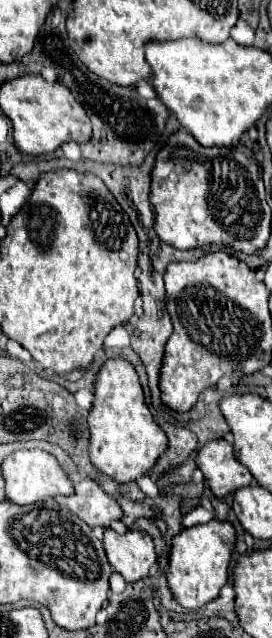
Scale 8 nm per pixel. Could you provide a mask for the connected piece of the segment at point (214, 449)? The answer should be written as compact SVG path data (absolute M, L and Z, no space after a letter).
M226 440L208 442L198 452L196 464L202 470L210 490L218 498L234 494L238 488L244 488L254 482L254 476L246 466L236 460L232 444Z

